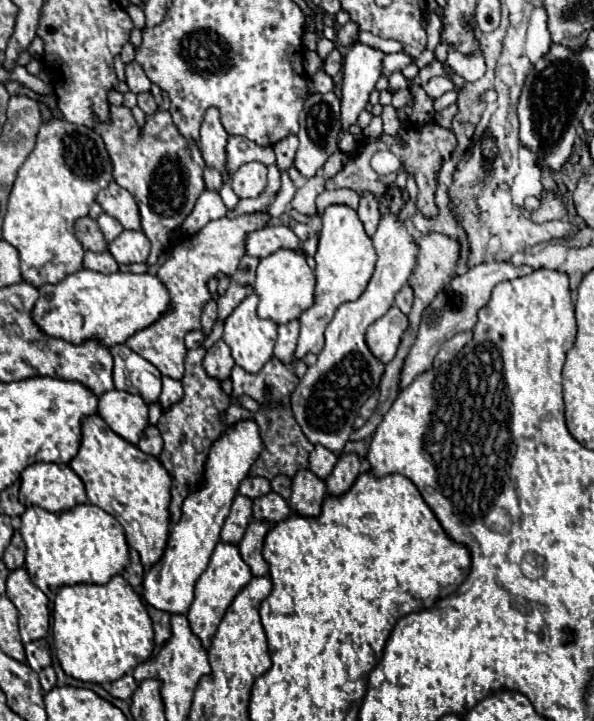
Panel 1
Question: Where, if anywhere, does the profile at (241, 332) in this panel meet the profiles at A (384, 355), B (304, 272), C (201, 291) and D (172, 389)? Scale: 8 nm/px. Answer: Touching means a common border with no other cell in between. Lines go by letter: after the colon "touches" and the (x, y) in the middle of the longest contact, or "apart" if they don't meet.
A: apart
B: touches (258, 312)
C: apart
D: apart

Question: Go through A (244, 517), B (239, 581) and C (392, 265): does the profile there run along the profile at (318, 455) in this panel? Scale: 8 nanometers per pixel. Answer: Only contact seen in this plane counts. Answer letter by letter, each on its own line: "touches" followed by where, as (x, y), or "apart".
A: apart
B: apart
C: touches (328, 449)

